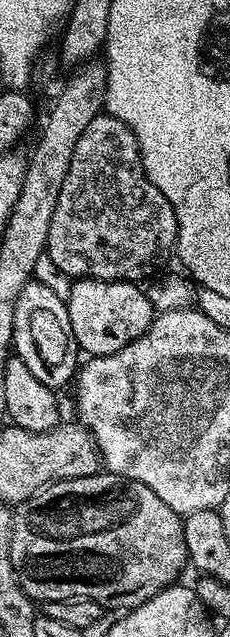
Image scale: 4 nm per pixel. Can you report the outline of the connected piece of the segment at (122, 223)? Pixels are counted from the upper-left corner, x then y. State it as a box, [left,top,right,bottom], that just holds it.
[46,113,178,283]

